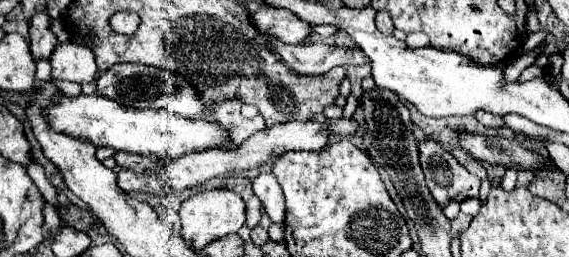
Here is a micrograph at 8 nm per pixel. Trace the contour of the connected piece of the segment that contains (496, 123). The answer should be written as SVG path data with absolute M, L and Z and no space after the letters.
M476 113L474 117L476 117L476 121L478 121L480 125L484 125L484 127L488 127L488 129L506 127L506 123L504 123L502 117L494 117L494 115L490 115L490 113Z

